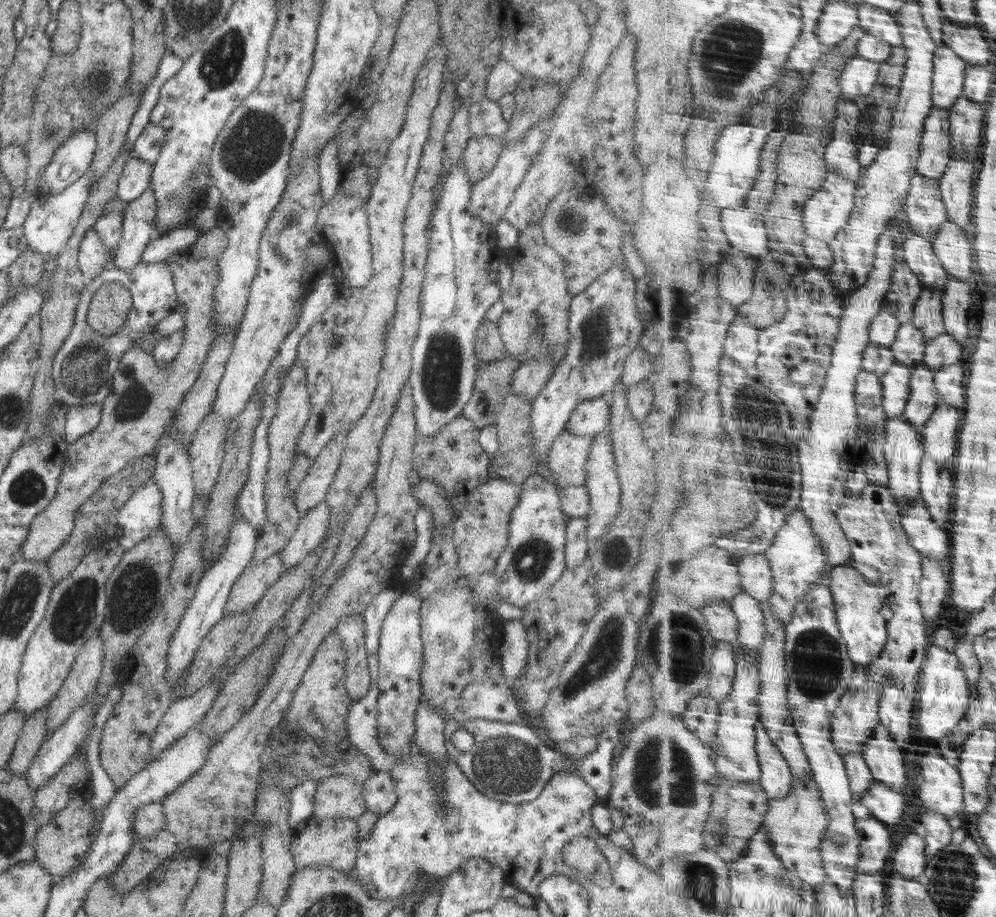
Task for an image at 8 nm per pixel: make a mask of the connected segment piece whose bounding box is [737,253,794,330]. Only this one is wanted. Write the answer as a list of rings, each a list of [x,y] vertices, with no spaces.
[[[771,253],[759,258],[759,263],[754,296],[737,307],[737,313],[765,330],[786,315],[788,288],[794,276],[783,270]]]

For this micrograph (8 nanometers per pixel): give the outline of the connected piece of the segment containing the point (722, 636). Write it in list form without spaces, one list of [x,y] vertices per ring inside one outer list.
[[[713,601],[701,609],[709,622],[710,632],[720,642],[737,642],[741,634],[741,622],[734,612],[731,601]]]

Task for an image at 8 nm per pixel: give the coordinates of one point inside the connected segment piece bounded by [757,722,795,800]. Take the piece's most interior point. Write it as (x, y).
(778, 779)

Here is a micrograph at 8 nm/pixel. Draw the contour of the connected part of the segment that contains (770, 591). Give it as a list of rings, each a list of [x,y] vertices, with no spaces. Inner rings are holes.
[[[767,553],[744,556],[740,565],[743,591],[760,602],[775,594],[775,574]]]

